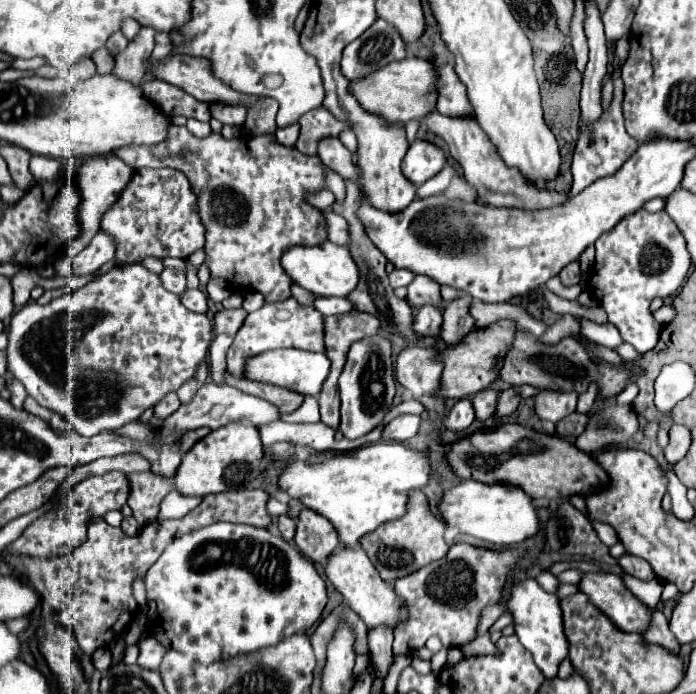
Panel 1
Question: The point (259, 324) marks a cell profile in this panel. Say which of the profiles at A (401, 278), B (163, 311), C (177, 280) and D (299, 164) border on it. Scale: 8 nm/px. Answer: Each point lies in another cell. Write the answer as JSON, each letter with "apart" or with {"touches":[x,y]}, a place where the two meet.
{"A":"apart","B":"apart","C":"apart","D":{"touches":[277,300]}}

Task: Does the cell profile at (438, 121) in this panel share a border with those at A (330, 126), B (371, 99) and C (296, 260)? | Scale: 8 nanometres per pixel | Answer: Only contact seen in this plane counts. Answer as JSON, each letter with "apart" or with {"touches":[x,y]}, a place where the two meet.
{"A":"apart","B":{"touches":[428,115]},"C":"apart"}

